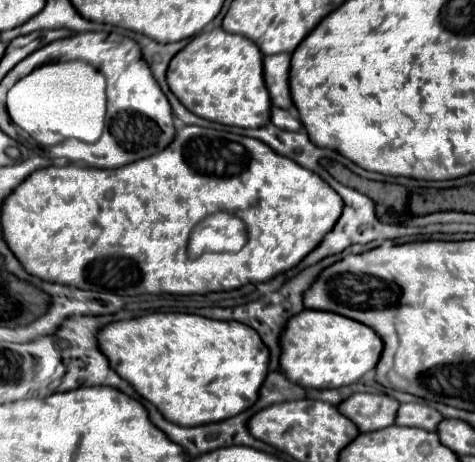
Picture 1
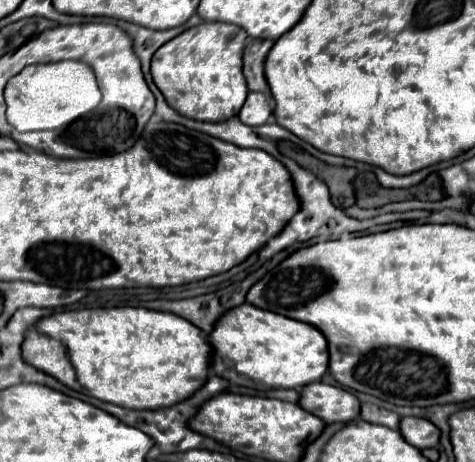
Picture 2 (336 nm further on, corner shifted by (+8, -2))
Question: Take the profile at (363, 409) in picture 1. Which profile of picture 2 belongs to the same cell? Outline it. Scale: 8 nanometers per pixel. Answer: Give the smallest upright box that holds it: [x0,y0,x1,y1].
[300,383,360,423]

